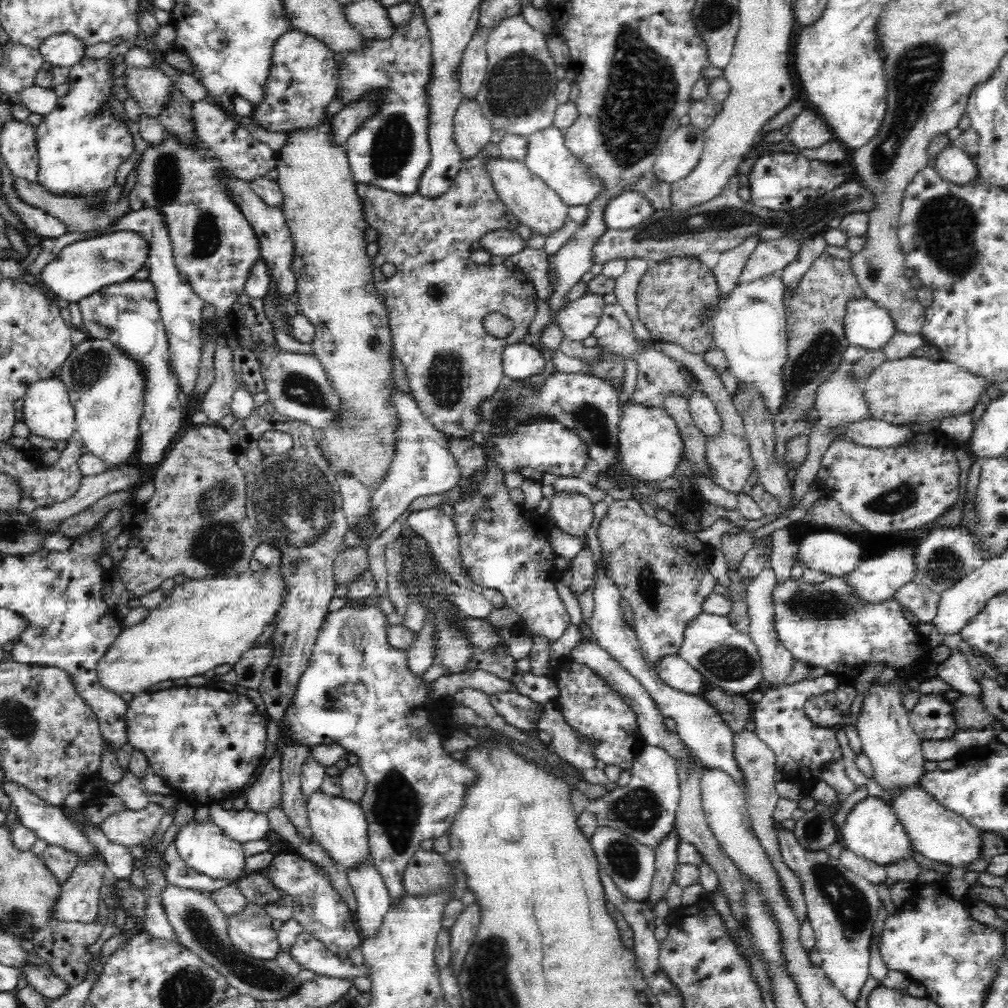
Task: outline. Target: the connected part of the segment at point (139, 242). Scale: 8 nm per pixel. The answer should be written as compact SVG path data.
M118 231L67 245L54 260L44 266L42 281L48 290L69 303L90 296L103 287L126 282L147 267L150 245L139 233Z

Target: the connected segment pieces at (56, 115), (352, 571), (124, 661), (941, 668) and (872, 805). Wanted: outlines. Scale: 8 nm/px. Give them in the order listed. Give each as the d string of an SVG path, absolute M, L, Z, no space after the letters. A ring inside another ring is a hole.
M84 56L76 65L69 67L69 79L68 91L65 95L56 100L56 106L52 109L50 114L42 116L41 122L35 126L35 134L37 139L37 153L38 153L38 170L37 170L37 183L42 185L44 189L49 190L50 193L55 195L78 195L78 196L88 196L95 195L100 191L107 191L111 186L116 183L116 172L120 168L121 164L124 164L132 153L134 153L134 141L132 138L132 133L129 131L127 126L127 121L120 117L118 113L113 111L112 102L115 99L115 94L113 92L114 83L113 80L118 76L120 68L114 66L109 58L91 59L90 57Z
M346 547L333 564L334 582L337 586L349 585L358 575L368 569L365 547Z
M239 572L234 576L210 576L205 579L188 579L173 588L172 594L152 609L150 616L130 628L124 629L118 638L106 650L97 662L97 677L102 687L114 694L131 693L139 695L164 681L175 681L178 678L204 676L205 672L229 664L231 667L242 658L254 640L262 634L264 626L273 622L274 614L281 608L285 596L284 579L278 572Z
M958 649L950 650L950 655L944 661L937 663L936 672L940 680L950 684L954 691L965 696L976 696L982 700L982 690L973 677L966 654Z
M871 795L857 802L850 809L841 834L842 843L845 843L854 854L876 862L880 866L898 862L902 858L911 858L914 849L904 826L898 821L891 806L884 799Z

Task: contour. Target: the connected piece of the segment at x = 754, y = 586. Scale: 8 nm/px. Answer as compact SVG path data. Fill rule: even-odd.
M770 562L762 569L762 572L751 580L747 586L746 602L749 614L749 635L756 645L758 656L761 658L761 671L763 683L773 684L774 687L788 685L787 678L790 676L791 667L795 659L790 651L786 650L780 639L776 637L774 630L774 611L772 611L772 588L777 578L775 572L770 567Z

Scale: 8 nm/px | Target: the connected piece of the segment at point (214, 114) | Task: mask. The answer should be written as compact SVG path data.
M204 99L192 104L192 117L197 140L195 147L178 143L172 135L166 134L165 139L155 147L148 147L137 170L137 183L128 194L131 211L142 208L158 210L163 215L173 247L174 262L180 273L188 277L188 285L205 303L214 306L212 322L218 328L223 326L226 316L238 297L245 292L244 286L250 270L261 258L261 247L254 235L249 220L245 218L240 208L228 193L228 179L226 173L237 176L243 181L250 182L254 178L264 177L266 172L275 168L276 151L266 143L252 137L248 129L232 120L216 105L207 103Z

